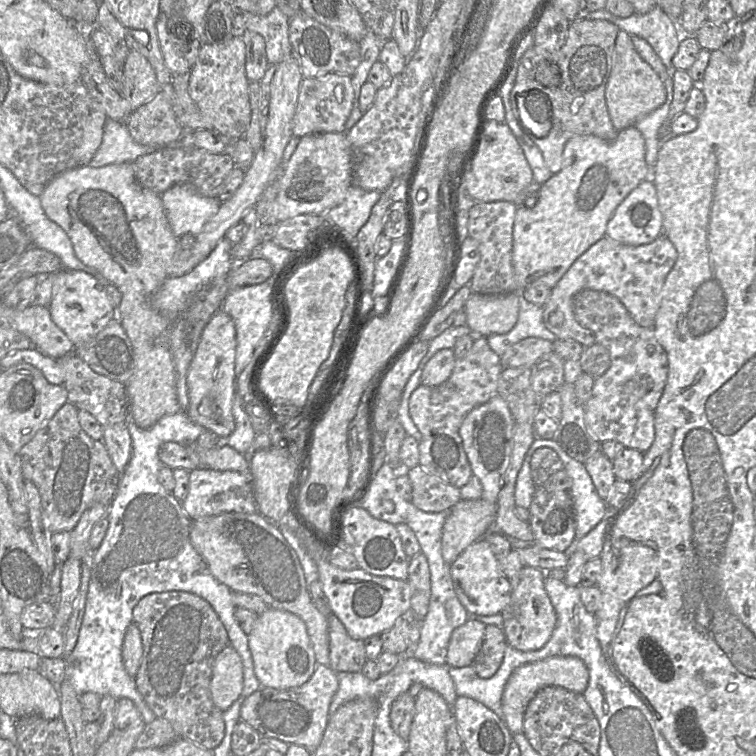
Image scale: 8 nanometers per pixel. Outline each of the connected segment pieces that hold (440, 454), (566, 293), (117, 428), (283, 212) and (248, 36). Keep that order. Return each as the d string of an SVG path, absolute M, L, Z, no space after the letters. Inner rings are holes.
M476 336L467 355L455 360L453 371L445 382L437 386L420 384L410 396L409 414L422 434L419 465L458 489L473 476L459 433L461 424L474 408L498 394L502 370L501 358L489 347L487 337Z
M664 234L649 244L638 246L623 245L603 237L588 248L551 289L543 306L543 322L558 339L572 339L583 347L596 343L594 333L576 321L572 309L573 296L583 289L592 289L615 296L638 325L654 329L663 285L676 260L677 251Z
M126 424L105 427L102 440L117 471L122 473L132 453L132 441Z
M346 133L303 136L286 166L282 166L281 161L275 216L278 222L282 222L301 214L323 215L345 200L351 184L352 156Z
M249 30L245 31L242 39L245 43L246 77L249 82L260 82L269 67L265 40L260 34Z

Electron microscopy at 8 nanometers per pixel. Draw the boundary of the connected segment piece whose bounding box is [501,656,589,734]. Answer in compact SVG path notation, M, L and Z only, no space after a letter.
M553 656L527 663L516 668L510 675L502 695L503 719L512 734L523 732L524 713L535 694L547 686L560 686L583 693L588 685L589 672L585 663L575 656Z

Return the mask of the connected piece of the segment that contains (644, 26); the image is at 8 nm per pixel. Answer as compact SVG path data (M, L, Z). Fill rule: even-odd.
M655 6L643 15L634 12L627 18L615 16L613 23L619 30L647 41L663 62L668 75L673 78L676 69L672 67L672 58L678 50L683 35L676 21Z

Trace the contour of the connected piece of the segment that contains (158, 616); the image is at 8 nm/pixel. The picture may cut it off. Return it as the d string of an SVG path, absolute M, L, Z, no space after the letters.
M167 591L144 596L133 609L133 622L140 630L143 644L143 657L135 682L145 703L157 718L169 721L180 738L213 750L224 738L225 723L223 711L211 699L212 666L217 655L230 644L217 613L206 600L196 594Z

